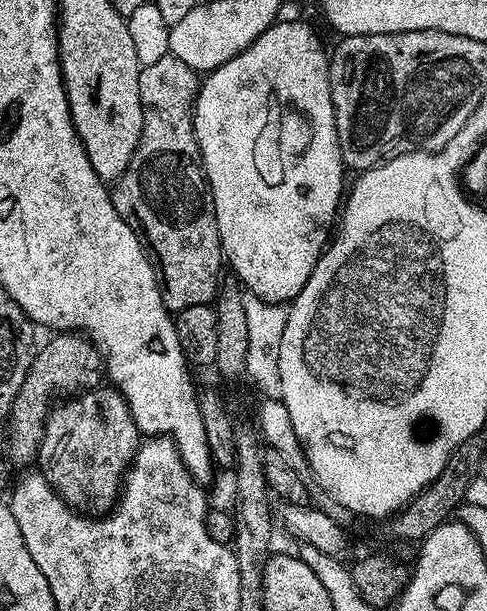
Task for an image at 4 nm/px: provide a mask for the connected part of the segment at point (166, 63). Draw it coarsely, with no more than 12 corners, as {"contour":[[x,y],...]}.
{"contour":[[140,67],[143,129],[110,189],[172,314],[225,272],[195,137],[200,73]]}

